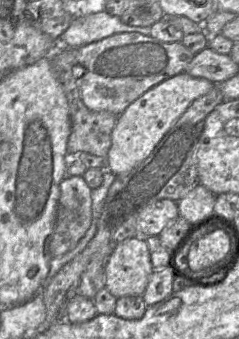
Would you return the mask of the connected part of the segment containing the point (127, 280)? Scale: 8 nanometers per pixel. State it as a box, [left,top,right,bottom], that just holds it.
[105,238,153,298]

